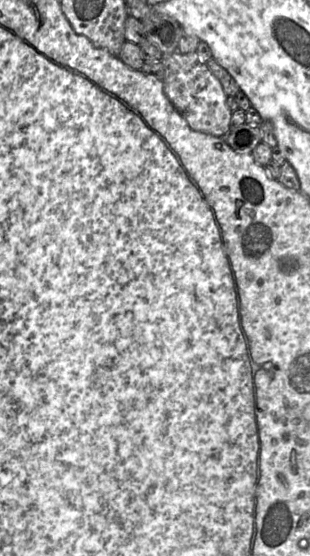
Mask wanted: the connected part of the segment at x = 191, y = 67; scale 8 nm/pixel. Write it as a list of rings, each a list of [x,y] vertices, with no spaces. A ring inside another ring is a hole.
[[[175,52],[163,55],[164,65],[162,80],[164,93],[175,109],[195,131],[207,133],[216,137],[224,137],[231,128],[233,111],[227,105],[225,94],[220,81],[211,72],[206,63],[199,59],[196,52],[181,54]]]

